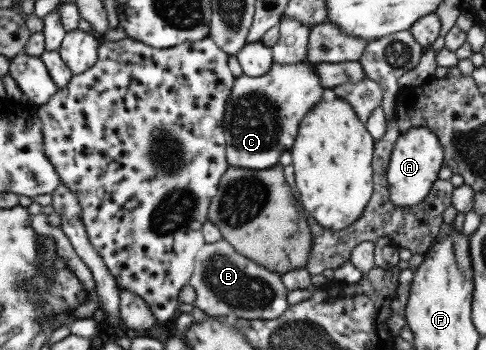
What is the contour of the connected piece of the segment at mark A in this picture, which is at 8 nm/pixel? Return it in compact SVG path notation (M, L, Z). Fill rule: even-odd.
M424 126L410 127L396 137L386 166L386 184L389 200L393 206L403 209L416 208L429 193L436 174L442 166L442 145L436 138L436 133Z

